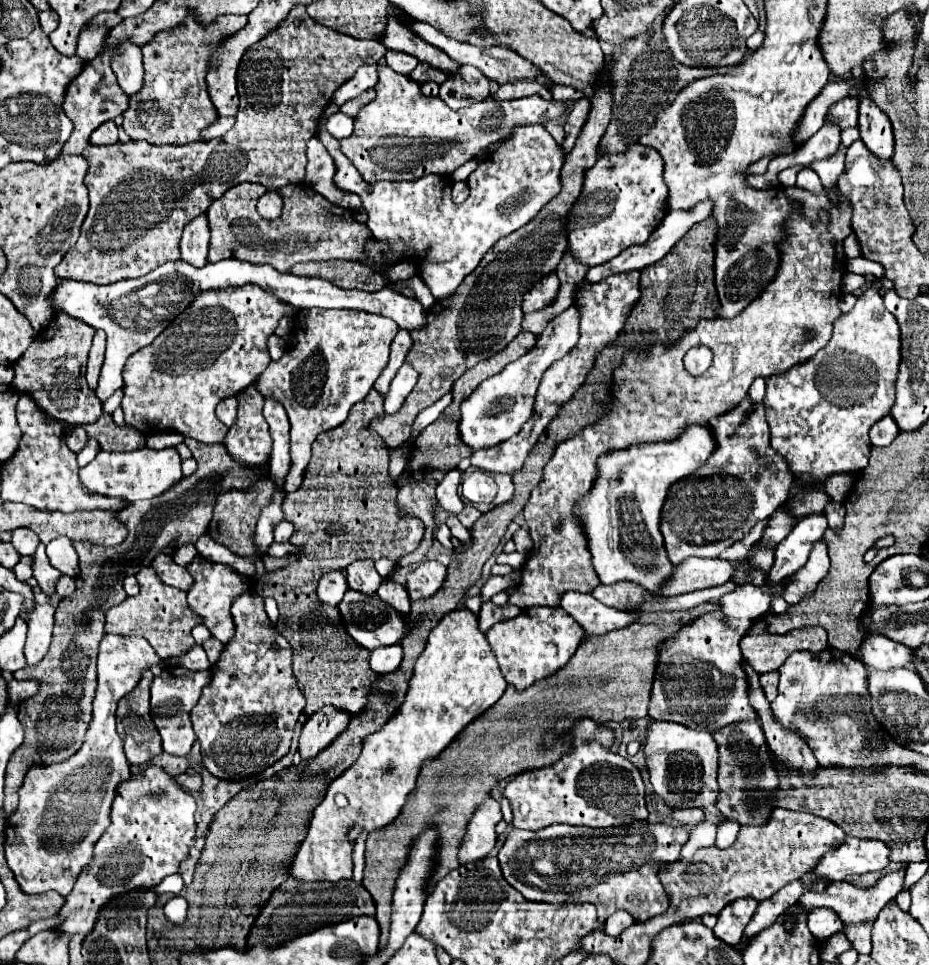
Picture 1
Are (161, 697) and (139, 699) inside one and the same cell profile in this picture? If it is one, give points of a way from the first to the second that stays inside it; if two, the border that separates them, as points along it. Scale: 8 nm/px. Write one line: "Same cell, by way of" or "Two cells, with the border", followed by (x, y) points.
Two cells, with the border (155, 677), (152, 687), (150, 688), (151, 717), (161, 736), (163, 753)

